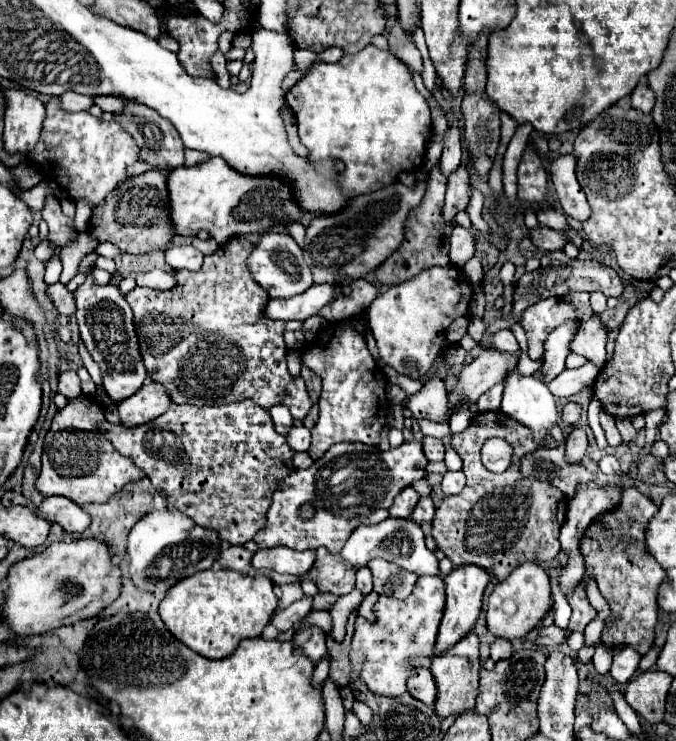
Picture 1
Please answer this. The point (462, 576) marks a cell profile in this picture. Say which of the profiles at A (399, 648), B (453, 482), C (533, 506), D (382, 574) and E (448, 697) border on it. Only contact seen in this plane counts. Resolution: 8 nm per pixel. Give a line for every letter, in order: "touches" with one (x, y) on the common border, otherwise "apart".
A: touches (442, 614)
B: apart
C: touches (476, 566)
D: apart
E: touches (452, 646)

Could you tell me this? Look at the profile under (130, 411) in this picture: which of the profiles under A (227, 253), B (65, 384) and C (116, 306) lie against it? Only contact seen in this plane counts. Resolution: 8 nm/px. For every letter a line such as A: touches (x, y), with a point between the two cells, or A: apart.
A: touches (163, 388)
B: apart
C: touches (133, 393)

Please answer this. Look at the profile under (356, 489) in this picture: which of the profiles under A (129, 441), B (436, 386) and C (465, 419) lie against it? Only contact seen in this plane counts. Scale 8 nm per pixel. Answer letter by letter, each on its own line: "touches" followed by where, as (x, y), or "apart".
A: touches (271, 501)
B: apart
C: apart

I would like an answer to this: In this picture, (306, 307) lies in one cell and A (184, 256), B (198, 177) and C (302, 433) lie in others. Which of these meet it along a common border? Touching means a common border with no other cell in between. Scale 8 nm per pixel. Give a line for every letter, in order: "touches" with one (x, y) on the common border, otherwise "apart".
A: apart
B: apart
C: apart

